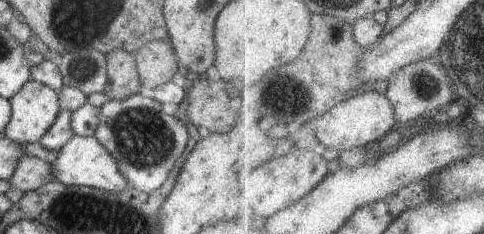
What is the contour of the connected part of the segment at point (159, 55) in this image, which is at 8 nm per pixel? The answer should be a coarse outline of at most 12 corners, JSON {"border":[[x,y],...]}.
{"border":[[167,39],[143,44],[134,54],[140,84],[155,88],[178,72]]}

